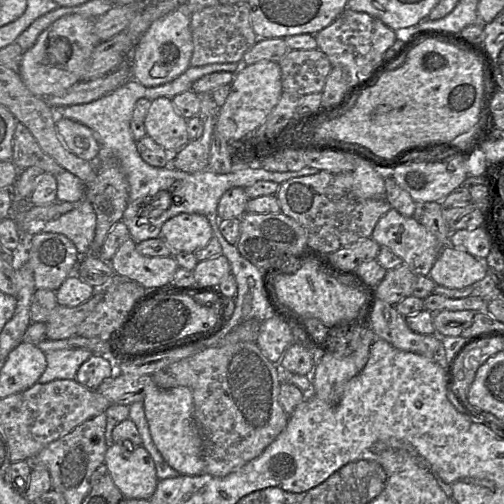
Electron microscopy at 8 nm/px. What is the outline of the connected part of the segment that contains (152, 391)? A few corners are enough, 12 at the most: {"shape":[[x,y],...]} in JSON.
{"shape":[[145,387],[152,440],[180,475],[203,474],[192,391]]}

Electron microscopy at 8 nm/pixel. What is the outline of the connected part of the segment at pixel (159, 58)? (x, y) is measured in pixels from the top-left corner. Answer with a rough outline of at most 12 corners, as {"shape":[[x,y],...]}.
{"shape":[[186,3],[150,25],[130,57],[134,80],[155,87],[188,69]]}

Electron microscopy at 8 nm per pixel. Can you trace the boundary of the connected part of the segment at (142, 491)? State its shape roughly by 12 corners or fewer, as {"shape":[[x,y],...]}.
{"shape":[[114,443],[104,465],[124,498],[149,499],[159,481],[143,446]]}

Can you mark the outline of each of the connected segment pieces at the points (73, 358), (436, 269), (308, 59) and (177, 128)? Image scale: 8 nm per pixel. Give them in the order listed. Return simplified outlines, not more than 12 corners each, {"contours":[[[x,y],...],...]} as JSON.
{"contours":[[[83,348],[46,354],[47,367],[38,383],[75,380],[93,353]],[[446,244],[429,277],[461,289],[482,280],[488,268],[461,248]],[[320,49],[279,61],[283,92],[321,93],[332,70]],[[170,98],[151,101],[146,135],[170,154],[190,141]]]}

